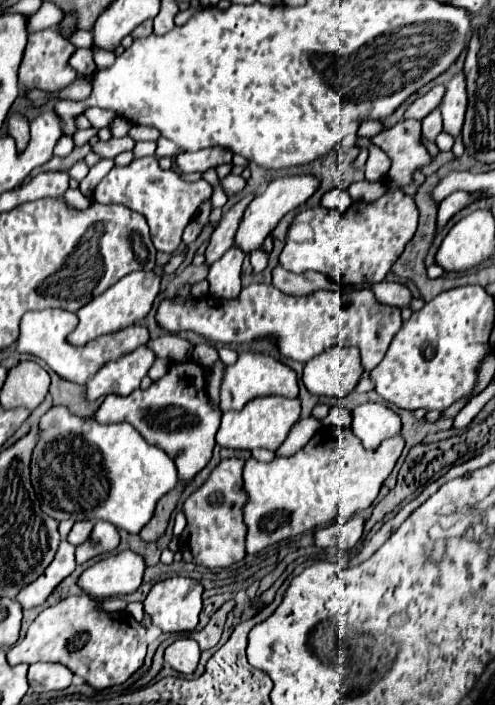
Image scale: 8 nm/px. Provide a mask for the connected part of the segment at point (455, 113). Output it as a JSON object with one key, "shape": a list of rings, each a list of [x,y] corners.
{"shape":[[[465,73],[453,75],[453,79],[445,87],[445,97],[441,101],[441,113],[443,113],[443,129],[457,137],[461,133],[461,123],[465,117],[467,107],[467,91],[465,91]]]}

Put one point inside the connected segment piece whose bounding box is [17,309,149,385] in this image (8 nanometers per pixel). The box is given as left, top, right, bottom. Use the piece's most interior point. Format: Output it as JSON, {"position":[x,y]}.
{"position":[43,333]}

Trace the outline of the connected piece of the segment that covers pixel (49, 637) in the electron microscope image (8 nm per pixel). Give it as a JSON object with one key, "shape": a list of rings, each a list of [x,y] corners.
{"shape":[[[89,595],[65,597],[53,607],[43,609],[29,625],[23,641],[13,645],[7,653],[11,665],[19,663],[61,663],[75,675],[83,677],[93,689],[107,689],[125,683],[145,659],[145,627],[131,619],[129,613],[107,613],[99,609],[97,599]]]}

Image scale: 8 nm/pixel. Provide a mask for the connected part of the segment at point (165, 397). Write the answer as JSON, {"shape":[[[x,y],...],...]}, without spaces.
{"shape":[[[185,361],[171,365],[167,375],[159,381],[153,381],[151,387],[145,391],[137,389],[127,397],[107,395],[95,415],[95,421],[131,423],[147,443],[161,447],[173,459],[177,467],[177,481],[189,485],[211,459],[221,415],[223,413],[219,405],[213,403],[205,391],[203,369],[195,361]]]}

